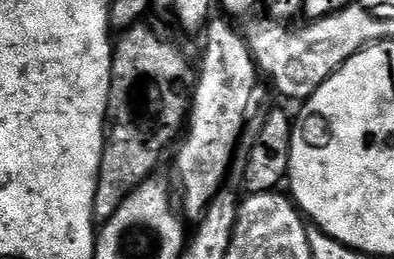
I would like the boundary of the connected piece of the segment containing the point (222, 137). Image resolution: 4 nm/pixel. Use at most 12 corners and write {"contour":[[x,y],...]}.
{"contour":[[212,17],[175,154],[181,210],[207,213],[261,79]]}

